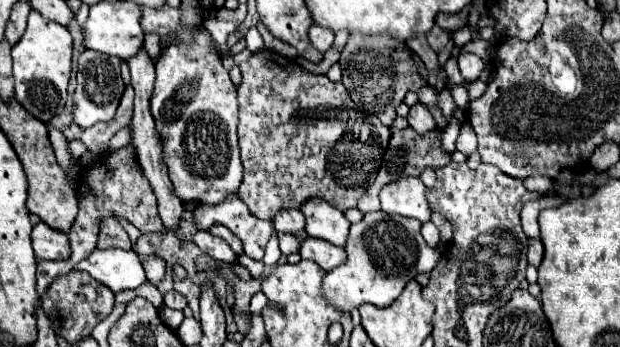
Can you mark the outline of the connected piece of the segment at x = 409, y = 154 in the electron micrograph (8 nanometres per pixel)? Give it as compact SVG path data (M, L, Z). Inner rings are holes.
M412 127L404 129L404 131L398 131L398 129L392 129L392 139L390 139L390 147L386 149L386 155L384 155L384 161L382 161L382 167L376 175L376 181L366 189L366 193L358 199L358 209L362 215L370 213L370 211L376 211L378 209L378 193L380 189L386 185L386 183L392 183L394 179L398 177L420 177L420 173L426 169L426 165L432 165L434 169L440 167L440 165L446 165L450 163L450 155L446 155L442 149L440 149L440 139L438 139L438 131L430 131L430 135L424 135L420 137L418 133L412 131Z

